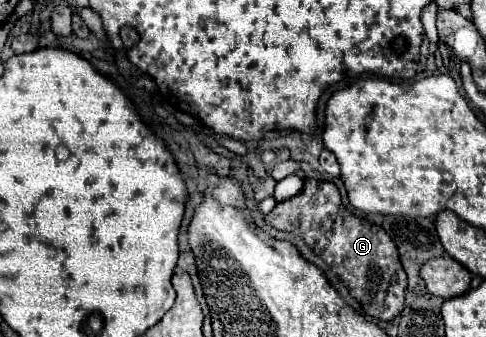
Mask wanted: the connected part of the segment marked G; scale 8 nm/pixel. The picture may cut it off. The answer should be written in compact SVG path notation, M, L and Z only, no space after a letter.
M305 179L303 191L287 201L277 203L275 209L265 215L265 223L303 237L303 241L327 265L331 265L339 281L349 291L357 291L357 301L367 315L381 321L391 321L403 311L407 275L401 267L395 243L379 225L351 215L343 207L339 189L333 183Z

